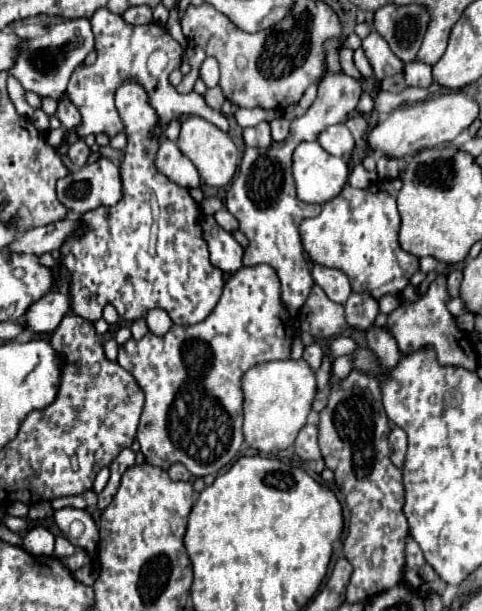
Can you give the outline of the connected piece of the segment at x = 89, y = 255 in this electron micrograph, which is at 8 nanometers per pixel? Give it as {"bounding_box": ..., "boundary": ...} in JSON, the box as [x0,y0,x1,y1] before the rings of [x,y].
{"bounding_box":[57,78,225,324],"boundary":[[[131,78],[121,82],[115,92],[115,106],[127,136],[127,148],[121,162],[123,198],[115,206],[97,206],[95,210],[85,212],[81,216],[83,232],[73,232],[59,248],[61,256],[57,262],[71,274],[71,312],[75,316],[89,318],[89,322],[97,322],[107,304],[115,304],[115,310],[123,320],[145,318],[149,310],[161,308],[171,316],[175,324],[199,324],[213,312],[213,306],[217,306],[225,286],[221,270],[209,262],[209,248],[201,230],[201,208],[191,198],[187,188],[169,182],[169,178],[165,178],[165,174],[161,174],[155,166],[155,154],[159,150],[161,136],[153,134],[153,130],[161,124],[161,120],[153,106],[149,106],[145,88]]]}

